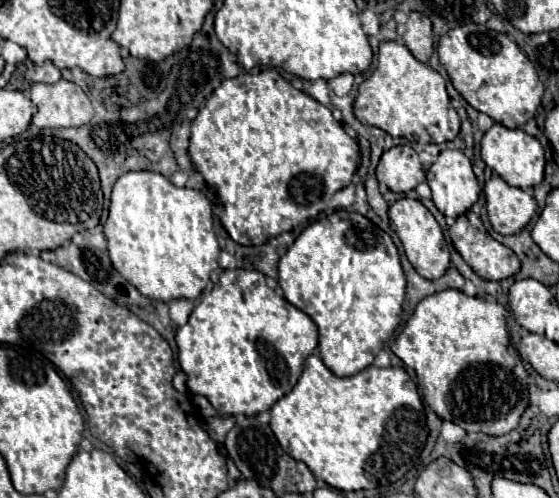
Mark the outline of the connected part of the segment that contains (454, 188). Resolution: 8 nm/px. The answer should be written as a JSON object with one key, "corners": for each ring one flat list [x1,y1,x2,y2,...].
{"corners":[[442,150,438,160,428,168,426,182,432,188,436,208,448,218,468,212,480,194,472,164,462,150]]}

